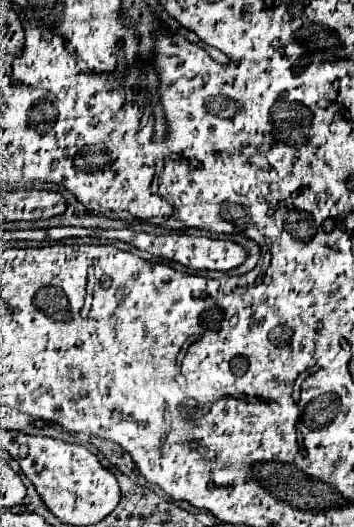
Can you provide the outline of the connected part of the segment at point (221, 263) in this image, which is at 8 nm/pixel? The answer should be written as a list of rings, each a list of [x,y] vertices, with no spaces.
[[[137,232],[131,236],[131,244],[137,246],[139,250],[147,250],[153,252],[155,256],[163,256],[167,260],[179,262],[187,268],[193,270],[221,270],[221,272],[229,272],[237,266],[241,266],[249,252],[247,248],[235,244],[233,240],[215,240],[209,236],[189,236],[189,234],[165,234],[165,236],[153,236],[153,234],[145,234],[145,232]]]

